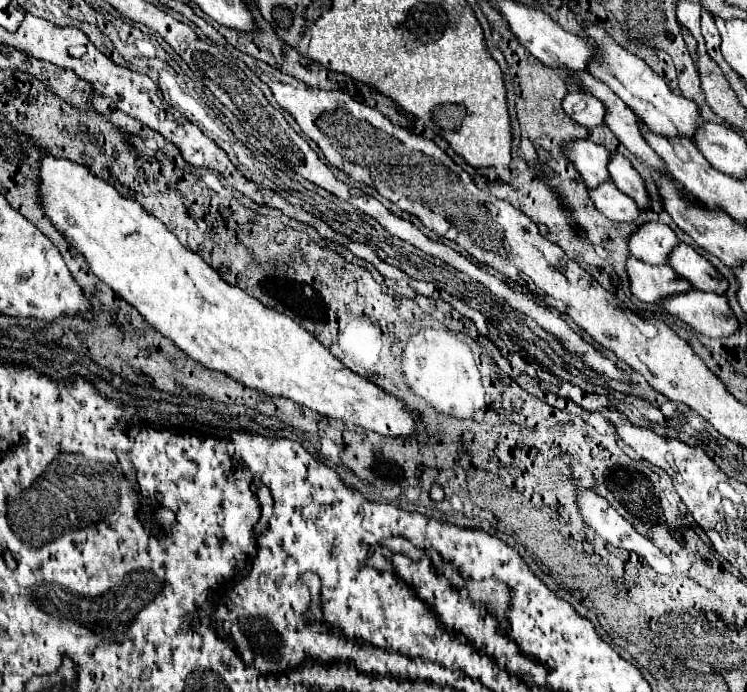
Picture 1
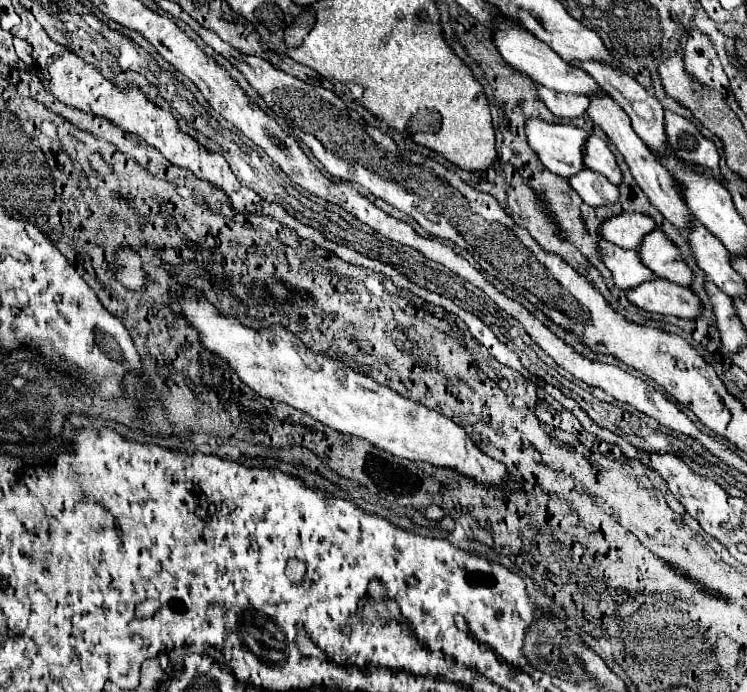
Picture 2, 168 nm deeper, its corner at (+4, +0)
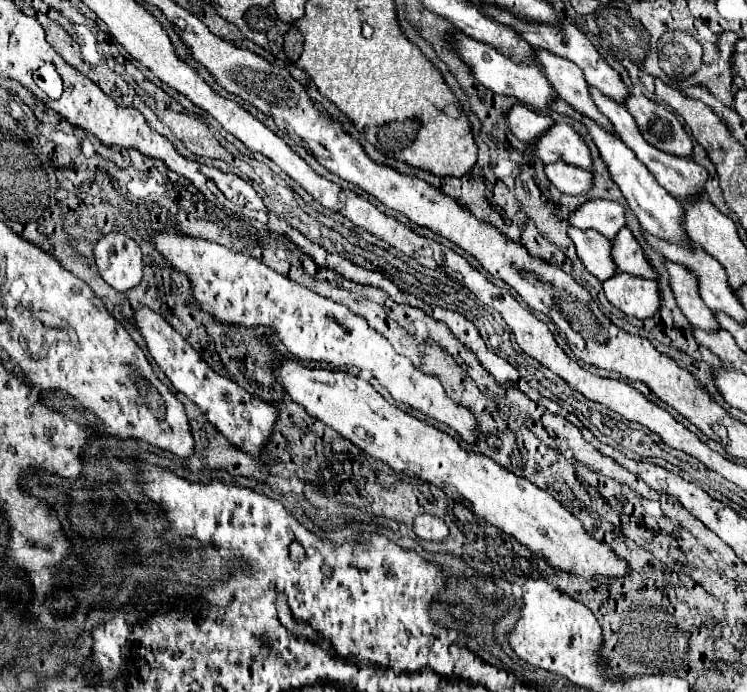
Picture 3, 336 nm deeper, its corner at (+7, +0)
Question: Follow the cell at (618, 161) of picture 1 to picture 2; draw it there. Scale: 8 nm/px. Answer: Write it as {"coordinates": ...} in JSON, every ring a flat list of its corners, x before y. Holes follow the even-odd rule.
{"coordinates":[[589,135,585,141,585,167,597,173,603,173,613,185,619,185,623,179,621,169,613,153,609,151,607,143,595,135]]}

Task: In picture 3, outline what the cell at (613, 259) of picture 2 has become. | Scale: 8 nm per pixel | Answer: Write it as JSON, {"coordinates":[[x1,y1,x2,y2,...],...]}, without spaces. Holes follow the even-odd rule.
{"coordinates":[[570,227,568,235,576,245,578,257,594,277,598,277,600,281,608,281,618,275,618,267,612,259,612,241,608,241,594,229,582,231]]}

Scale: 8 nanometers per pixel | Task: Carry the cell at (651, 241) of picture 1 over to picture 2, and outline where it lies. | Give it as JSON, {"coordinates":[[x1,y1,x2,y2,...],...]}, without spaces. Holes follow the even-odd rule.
{"coordinates":[[619,213,611,215,601,223,597,229,597,235,603,239,609,239,611,243,623,247,623,249,637,249,643,235,653,231,655,221,641,213]]}

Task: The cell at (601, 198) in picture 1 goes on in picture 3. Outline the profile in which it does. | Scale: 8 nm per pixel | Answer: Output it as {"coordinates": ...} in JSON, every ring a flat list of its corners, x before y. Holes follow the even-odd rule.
{"coordinates":[[550,163,546,165,546,175,566,195,584,195,594,187,594,175,582,171,580,167,570,167,568,163]]}

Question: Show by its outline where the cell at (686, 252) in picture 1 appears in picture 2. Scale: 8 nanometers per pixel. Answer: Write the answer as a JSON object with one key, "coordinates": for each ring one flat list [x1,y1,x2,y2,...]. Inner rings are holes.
{"coordinates":[[659,229,649,231,649,235,641,239,641,247,637,249,637,253,641,257,641,263,645,263,645,267,649,267,657,277,669,279,683,287,691,283,691,269,681,259,679,249]]}

